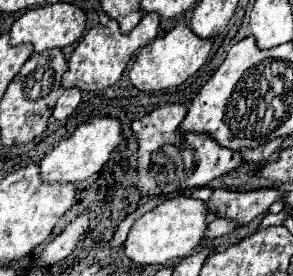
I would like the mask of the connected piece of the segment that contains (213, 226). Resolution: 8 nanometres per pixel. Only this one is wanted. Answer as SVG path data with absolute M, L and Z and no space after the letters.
M216 218L210 225L208 226L207 234L205 236L205 240L212 240L214 238L220 237L222 235L231 233L236 229L236 225L229 220L224 218Z

